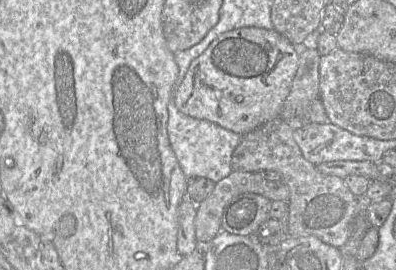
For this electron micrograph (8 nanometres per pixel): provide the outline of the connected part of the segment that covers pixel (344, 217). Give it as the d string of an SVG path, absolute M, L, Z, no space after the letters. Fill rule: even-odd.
M279 116L246 133L232 154L232 169L244 172L273 170L280 173L290 192L288 236L315 236L340 249L349 237L349 225L359 212L361 198L350 191L343 178L323 174L316 165L306 160L293 131Z

